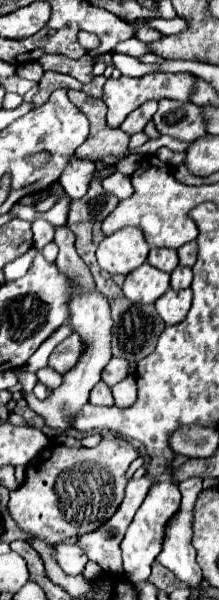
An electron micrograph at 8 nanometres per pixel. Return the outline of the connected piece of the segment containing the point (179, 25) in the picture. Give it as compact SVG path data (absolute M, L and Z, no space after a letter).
M157 18L157 20L147 20L147 26L161 32L163 36L167 36L167 34L177 34L177 32L185 30L187 22L179 20L179 18L173 18L173 20L159 20Z

